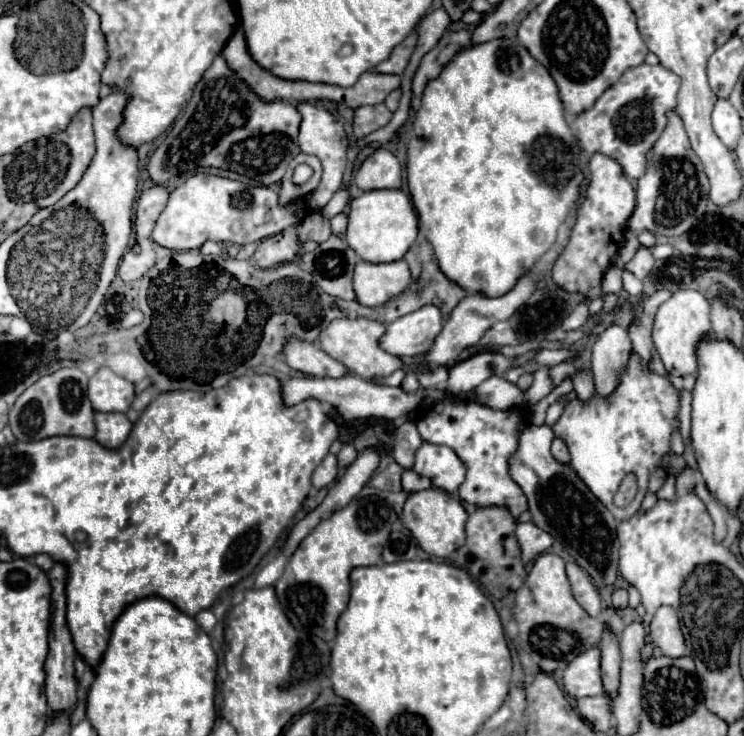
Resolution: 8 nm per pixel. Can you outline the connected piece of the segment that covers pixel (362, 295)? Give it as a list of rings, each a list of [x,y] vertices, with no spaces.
[[[405,261],[393,263],[357,263],[355,267],[357,301],[365,307],[381,307],[389,299],[401,295],[409,283],[411,273]]]

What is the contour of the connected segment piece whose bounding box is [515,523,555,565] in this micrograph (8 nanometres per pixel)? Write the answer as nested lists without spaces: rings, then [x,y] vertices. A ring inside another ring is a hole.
[[[519,523],[515,535],[521,545],[521,559],[525,565],[533,561],[537,555],[541,555],[543,551],[547,551],[555,541],[549,533],[545,533],[543,529],[537,529],[537,525],[533,523]]]

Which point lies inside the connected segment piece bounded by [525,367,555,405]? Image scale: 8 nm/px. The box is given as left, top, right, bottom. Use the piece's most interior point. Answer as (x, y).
(542, 386)

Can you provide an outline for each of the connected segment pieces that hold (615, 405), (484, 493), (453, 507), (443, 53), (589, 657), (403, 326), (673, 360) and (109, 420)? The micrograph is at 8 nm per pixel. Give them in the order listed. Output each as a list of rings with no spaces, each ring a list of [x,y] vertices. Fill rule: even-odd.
[[[635,353],[621,375],[621,385],[609,397],[593,395],[587,403],[575,399],[567,403],[561,419],[553,431],[567,443],[571,453],[571,469],[589,485],[591,493],[619,519],[629,519],[639,511],[639,505],[647,493],[647,479],[651,471],[661,465],[661,457],[669,453],[671,433],[679,427],[679,393],[669,379],[643,371],[643,365]],[[627,473],[635,473],[639,491],[627,507],[615,507],[613,495]]]
[[[443,399],[417,421],[417,429],[425,441],[451,447],[465,463],[467,477],[459,487],[459,499],[477,507],[507,507],[515,519],[527,511],[527,501],[521,487],[509,477],[509,459],[517,451],[517,437],[525,425],[527,415],[519,413],[519,407],[495,411],[475,401],[461,399]]]
[[[435,487],[411,493],[409,499],[405,501],[401,515],[401,523],[411,531],[419,547],[425,553],[437,557],[447,557],[465,543],[465,521],[467,521],[467,511],[463,509],[461,501]]]
[[[459,29],[459,31],[447,31],[439,43],[421,59],[421,65],[413,77],[413,95],[421,97],[425,85],[439,77],[439,73],[443,71],[443,67],[463,49],[467,47],[471,41],[471,31],[467,29]]]
[[[589,649],[567,665],[563,675],[563,687],[571,697],[579,699],[603,693],[599,661],[601,661],[599,649]]]
[[[425,305],[389,323],[379,339],[379,345],[395,357],[423,355],[439,335],[441,327],[441,311],[435,305]]]
[[[683,289],[673,293],[673,297],[659,307],[653,325],[653,343],[661,355],[665,369],[675,377],[685,377],[697,373],[697,345],[709,333],[711,333],[711,321],[707,299],[699,291]]]
[[[95,413],[95,425],[95,441],[105,449],[119,449],[133,429],[131,421],[123,413]]]

